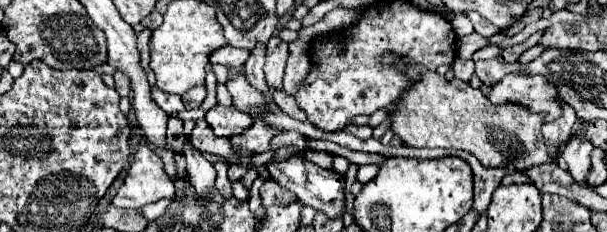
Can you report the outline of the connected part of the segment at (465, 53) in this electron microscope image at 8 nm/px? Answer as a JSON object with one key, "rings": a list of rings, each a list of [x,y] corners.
{"rings":[[[471,33],[471,35],[465,35],[457,41],[457,55],[463,57],[463,59],[471,59],[471,55],[477,51],[477,49],[483,49],[487,43],[485,37],[481,37],[479,33]]]}

